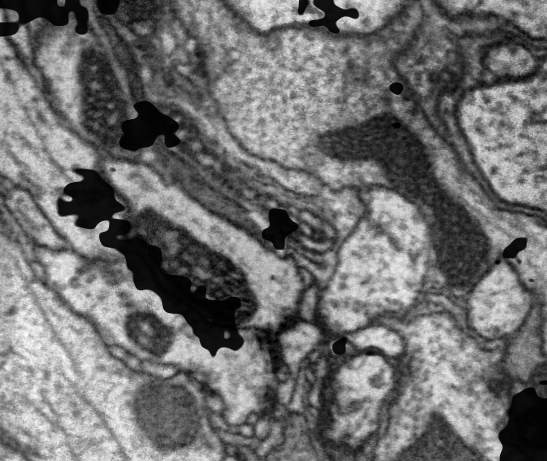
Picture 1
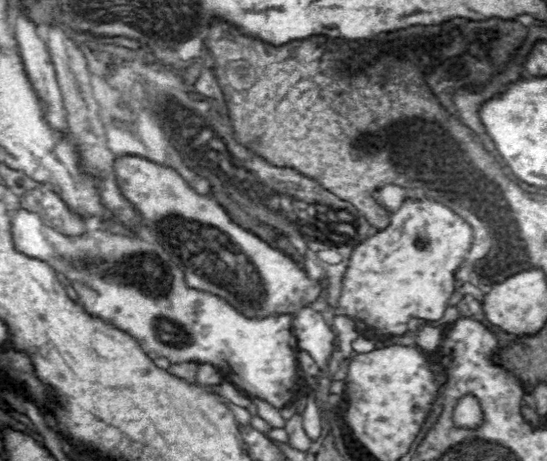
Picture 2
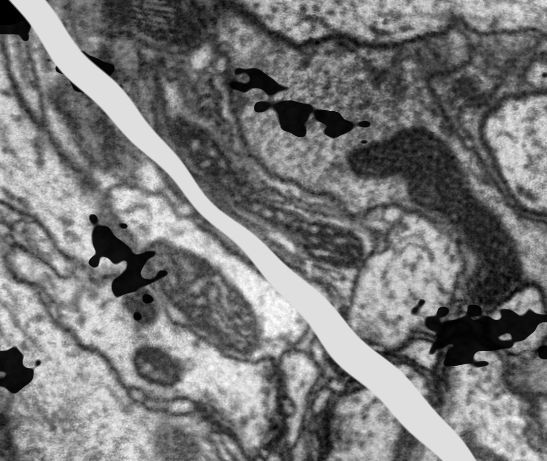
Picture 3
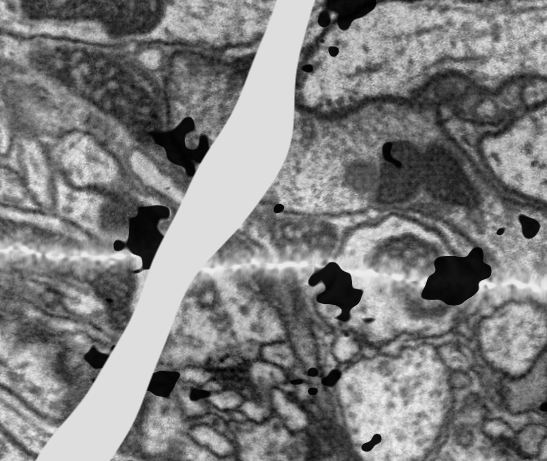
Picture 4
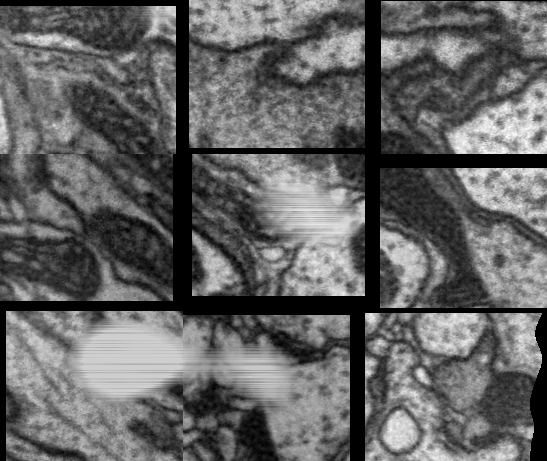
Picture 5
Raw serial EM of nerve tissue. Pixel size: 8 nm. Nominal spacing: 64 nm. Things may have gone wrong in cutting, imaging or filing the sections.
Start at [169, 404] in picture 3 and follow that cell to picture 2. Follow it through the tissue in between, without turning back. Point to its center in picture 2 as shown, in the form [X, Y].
[207, 375]

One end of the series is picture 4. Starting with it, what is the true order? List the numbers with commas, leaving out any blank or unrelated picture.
4, 5, 2, 3, 1

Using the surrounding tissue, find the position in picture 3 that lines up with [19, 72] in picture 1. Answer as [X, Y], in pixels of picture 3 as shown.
[25, 108]

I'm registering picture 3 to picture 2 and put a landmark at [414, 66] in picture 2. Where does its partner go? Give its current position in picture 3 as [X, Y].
[426, 80]

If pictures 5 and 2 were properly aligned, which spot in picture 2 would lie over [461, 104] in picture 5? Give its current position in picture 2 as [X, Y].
[501, 90]

